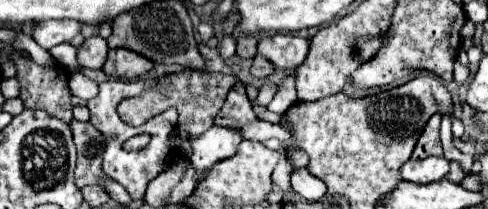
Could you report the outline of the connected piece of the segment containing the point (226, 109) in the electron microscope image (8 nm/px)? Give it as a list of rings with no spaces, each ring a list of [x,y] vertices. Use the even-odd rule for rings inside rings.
[[[238,82],[228,92],[226,102],[220,108],[220,112],[216,114],[214,123],[220,126],[238,128],[244,139],[261,142],[271,138],[280,138],[280,140],[290,142],[288,130],[282,130],[280,126],[256,117],[242,82]]]

